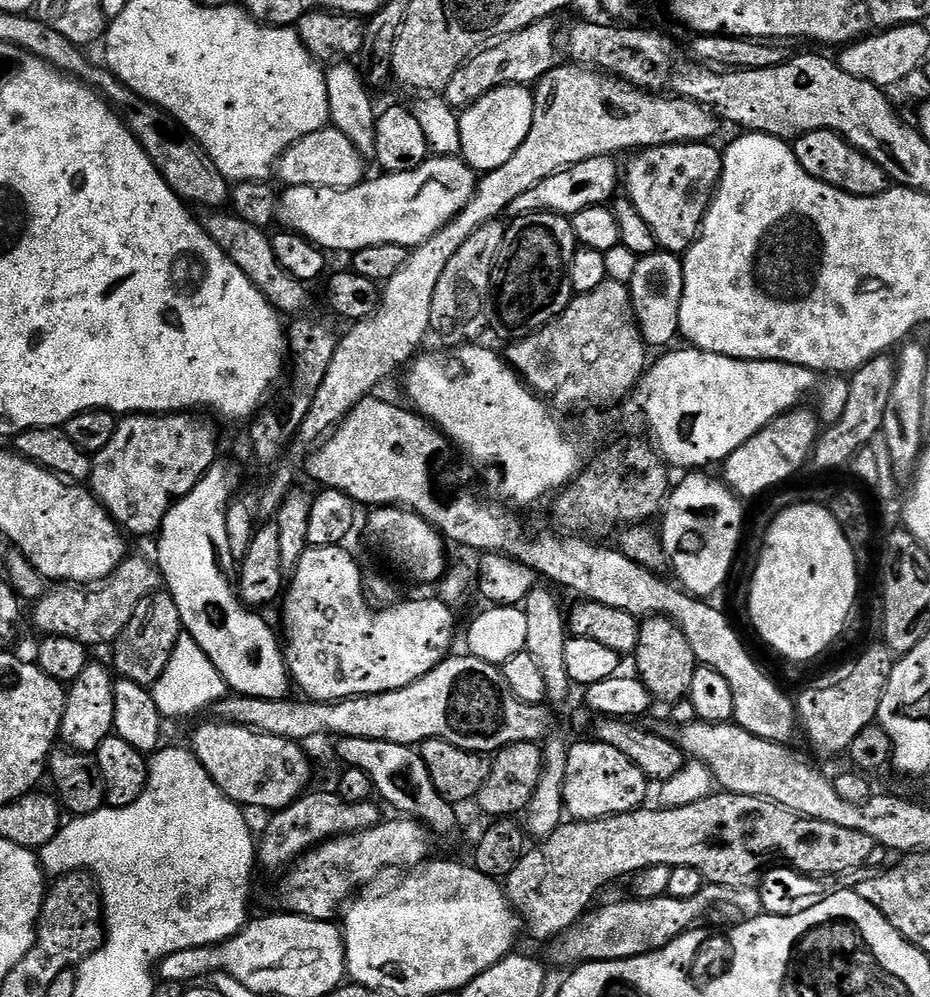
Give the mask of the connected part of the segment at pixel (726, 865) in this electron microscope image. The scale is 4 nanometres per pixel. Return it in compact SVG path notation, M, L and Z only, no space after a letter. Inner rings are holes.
M720 790L686 806L648 807L641 806L634 812L603 816L597 820L561 823L554 834L529 847L522 862L518 862L518 866L514 866L514 870L506 877L508 899L512 901L513 908L519 911L527 935L529 932L534 939L545 942L555 940L593 907L592 899L611 880L631 877L650 866L667 864L671 869L690 866L701 872L707 883L746 888L755 885L758 874L775 864L787 866L800 874L852 872L860 867L863 869L870 858L870 850L874 850L876 845L874 838L870 838L870 834L862 834L862 830L846 830L846 826L834 826L834 822L811 820L810 817L800 816L763 796L739 796Z

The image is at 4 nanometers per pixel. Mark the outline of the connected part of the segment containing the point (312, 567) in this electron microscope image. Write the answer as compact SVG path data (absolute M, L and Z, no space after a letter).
M309 546L291 573L282 598L283 639L286 641L286 659L291 679L295 687L297 684L304 691L301 693L307 699L317 702L349 700L351 696L377 696L410 686L448 659L453 651L452 639L456 636L453 605L439 598L404 598L391 606L373 606L366 595L365 573L360 573L355 558L346 549L344 546Z

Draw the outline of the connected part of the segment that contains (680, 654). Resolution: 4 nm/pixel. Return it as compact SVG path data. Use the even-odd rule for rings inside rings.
M649 616L641 623L634 659L635 675L650 690L653 701L661 700L664 706L671 706L687 697L698 667L696 655L690 650L690 642L686 642L686 634L669 616Z

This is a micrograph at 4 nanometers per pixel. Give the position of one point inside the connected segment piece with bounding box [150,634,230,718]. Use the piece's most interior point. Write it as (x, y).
(191, 682)

